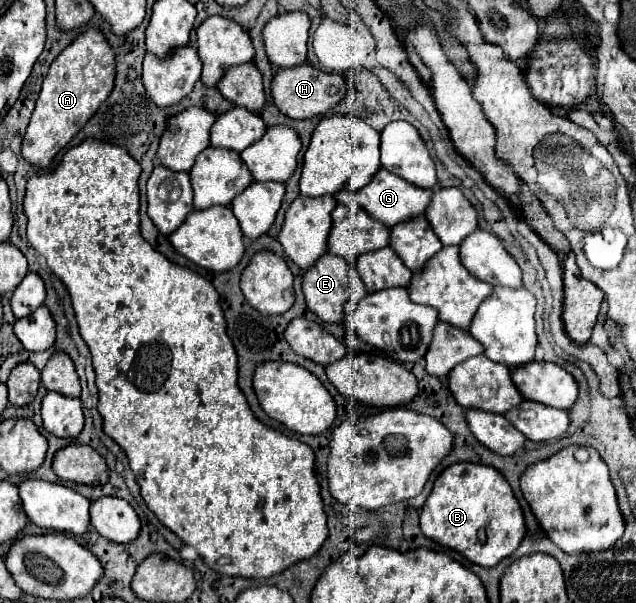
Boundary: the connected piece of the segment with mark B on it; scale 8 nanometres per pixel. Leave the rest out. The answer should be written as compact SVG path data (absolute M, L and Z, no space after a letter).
M454 463L434 481L434 489L420 509L420 529L440 545L462 553L480 567L494 567L524 539L522 509L500 471L478 463Z

